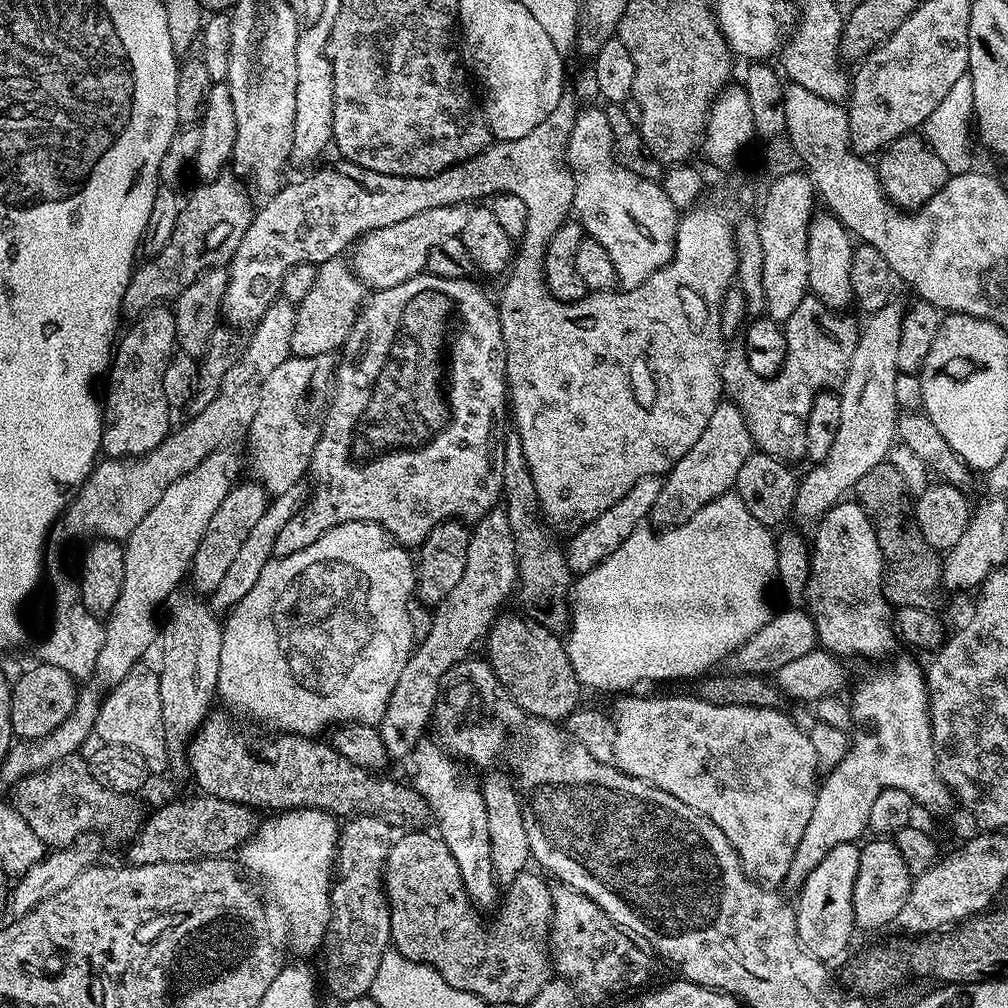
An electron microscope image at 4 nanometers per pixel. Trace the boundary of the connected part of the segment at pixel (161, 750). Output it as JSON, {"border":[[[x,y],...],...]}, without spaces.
{"border":[[[147,662],[135,664],[120,682],[111,685],[110,691],[100,701],[94,736],[100,744],[138,750],[142,762],[146,762],[153,777],[169,771],[170,757],[166,746],[166,730],[162,722],[160,677],[155,667],[151,668]]]}

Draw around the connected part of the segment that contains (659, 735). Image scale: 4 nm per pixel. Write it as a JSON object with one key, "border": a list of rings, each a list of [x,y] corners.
{"border":[[[624,694],[619,697],[616,704],[616,713],[611,713],[611,724],[616,729],[613,738],[613,752],[611,763],[615,764],[621,772],[630,774],[639,780],[645,780],[647,784],[653,784],[658,790],[666,790],[666,794],[674,794],[678,802],[686,802],[698,814],[710,818],[722,834],[734,846],[739,854],[744,867],[744,873],[751,876],[758,884],[765,886],[783,885],[786,874],[790,870],[790,862],[794,862],[794,852],[798,850],[798,842],[802,842],[802,834],[806,831],[806,825],[810,822],[810,814],[814,814],[814,802],[818,787],[818,775],[816,770],[821,767],[818,754],[815,753],[809,733],[800,729],[784,710],[777,708],[755,708],[754,706],[714,706],[710,702],[692,696],[632,696],[636,694]]]}

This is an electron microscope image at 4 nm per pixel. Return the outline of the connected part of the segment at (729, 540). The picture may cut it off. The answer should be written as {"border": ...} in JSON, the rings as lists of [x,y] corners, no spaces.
{"border":[[[735,494],[714,498],[714,502],[702,506],[698,514],[694,514],[685,524],[677,524],[675,528],[663,530],[653,530],[648,526],[635,528],[630,538],[626,538],[626,542],[622,542],[622,546],[614,550],[614,554],[610,554],[598,567],[583,573],[575,581],[575,596],[570,604],[570,627],[566,633],[566,647],[570,666],[574,666],[574,674],[580,685],[585,689],[597,688],[600,692],[624,694],[635,689],[632,687],[642,683],[643,680],[688,680],[691,676],[700,678],[711,673],[715,669],[712,667],[719,660],[727,661],[732,653],[741,648],[750,637],[758,634],[758,630],[762,630],[762,626],[766,626],[766,622],[770,619],[768,587],[772,582],[774,584],[774,577],[777,575],[776,548],[777,537],[773,529],[758,522],[758,518],[754,518],[754,514],[750,514],[750,510],[742,506],[742,498],[738,498]]]}

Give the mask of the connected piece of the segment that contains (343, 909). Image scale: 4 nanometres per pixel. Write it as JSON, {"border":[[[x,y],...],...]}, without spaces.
{"border":[[[353,815],[341,825],[337,844],[336,879],[331,888],[331,916],[322,953],[326,970],[322,980],[339,1003],[369,995],[379,963],[391,945],[388,901],[383,893],[386,858],[394,830],[377,816]]]}

